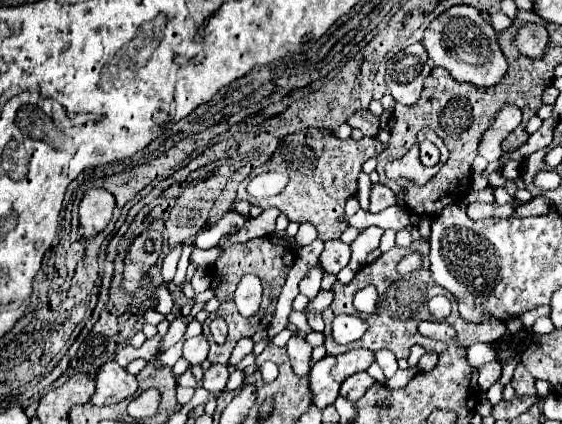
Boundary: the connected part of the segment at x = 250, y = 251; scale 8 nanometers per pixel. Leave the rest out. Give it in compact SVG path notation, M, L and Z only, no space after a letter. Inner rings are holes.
M222 238L220 242L220 248L224 250L222 256L218 258L218 262L214 264L212 268L212 288L216 290L216 298L220 300L220 308L216 312L210 314L210 320L214 320L214 316L220 316L226 320L228 324L228 336L226 336L226 342L224 344L216 344L212 340L212 334L210 334L210 328L208 328L208 322L204 322L204 334L210 342L210 354L208 354L208 360L212 364L228 364L228 358L230 358L230 352L232 348L236 346L236 342L240 338L250 338L254 336L258 330L266 330L270 326L270 320L274 316L274 308L276 308L276 294L278 290L284 286L284 280L286 280L286 274L288 274L288 268L294 264L294 254L288 252L286 248L282 246L276 246L272 244L270 238L256 238L256 240L250 240L246 244L230 244L226 242L226 238ZM242 274L256 274L264 286L264 292L262 292L262 304L260 304L260 312L256 312L254 316L250 318L244 318L236 312L236 306L234 306L234 290L236 290L236 284L238 280L242 278Z

